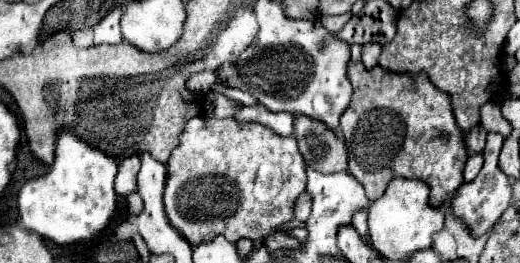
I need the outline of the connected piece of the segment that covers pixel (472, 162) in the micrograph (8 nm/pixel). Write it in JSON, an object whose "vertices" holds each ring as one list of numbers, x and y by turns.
{"vertices":[[471,154,467,164,465,164,465,172,463,172,465,182,471,182,479,174,481,166,483,166,483,154]]}

